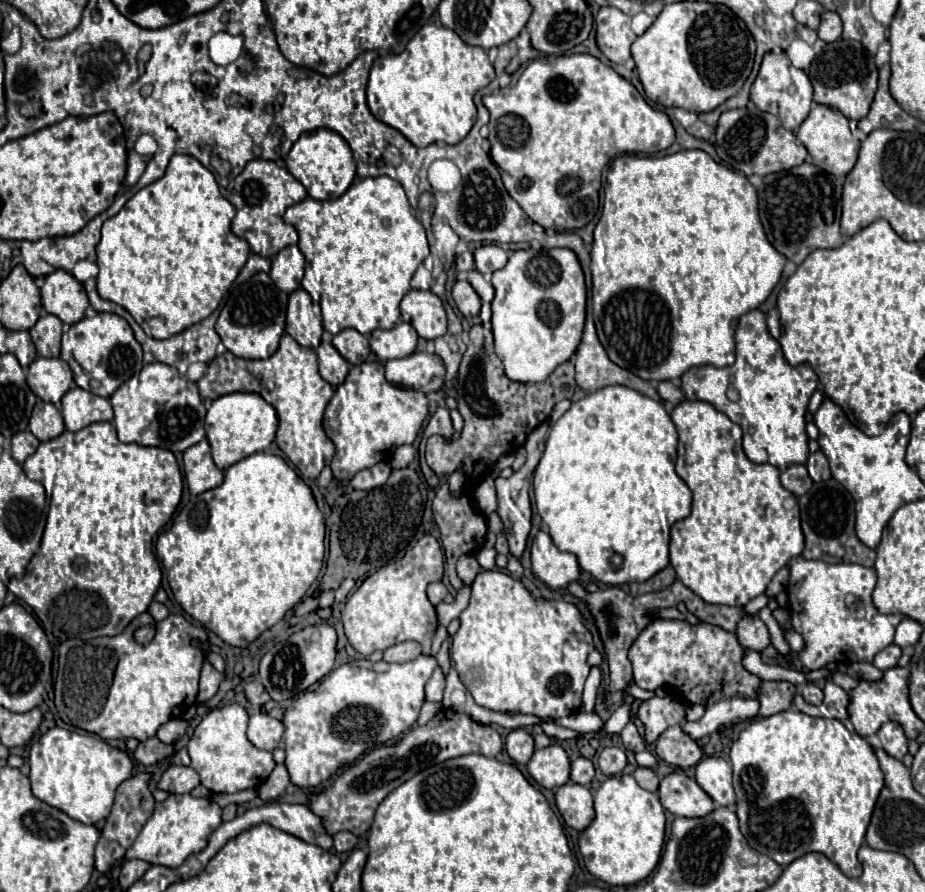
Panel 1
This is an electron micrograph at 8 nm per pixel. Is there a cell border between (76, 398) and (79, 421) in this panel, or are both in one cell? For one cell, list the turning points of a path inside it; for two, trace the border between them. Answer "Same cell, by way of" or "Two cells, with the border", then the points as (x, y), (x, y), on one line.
Same cell, by way of (70, 407)

